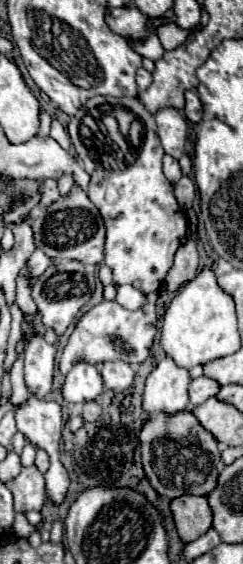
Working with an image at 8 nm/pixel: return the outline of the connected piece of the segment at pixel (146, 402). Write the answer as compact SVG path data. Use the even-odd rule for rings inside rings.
M170 357L160 361L146 379L142 409L154 417L158 413L176 415L188 407L188 371L174 365Z

